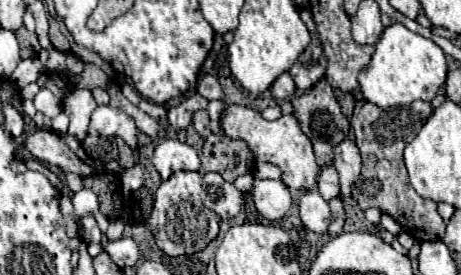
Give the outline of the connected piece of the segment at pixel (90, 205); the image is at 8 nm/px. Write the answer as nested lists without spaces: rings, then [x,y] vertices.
[[[80,190],[72,196],[72,204],[74,204],[74,212],[78,216],[86,216],[86,214],[92,214],[100,226],[102,232],[106,232],[106,228],[110,226],[110,220],[98,210],[98,198],[92,190]]]

